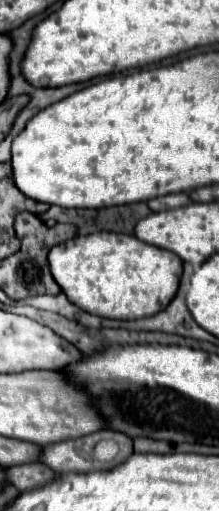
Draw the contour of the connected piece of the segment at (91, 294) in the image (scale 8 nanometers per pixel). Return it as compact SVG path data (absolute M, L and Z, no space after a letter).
M124 233L78 235L48 253L52 277L80 309L108 319L140 319L162 311L174 297L182 275L182 259Z

